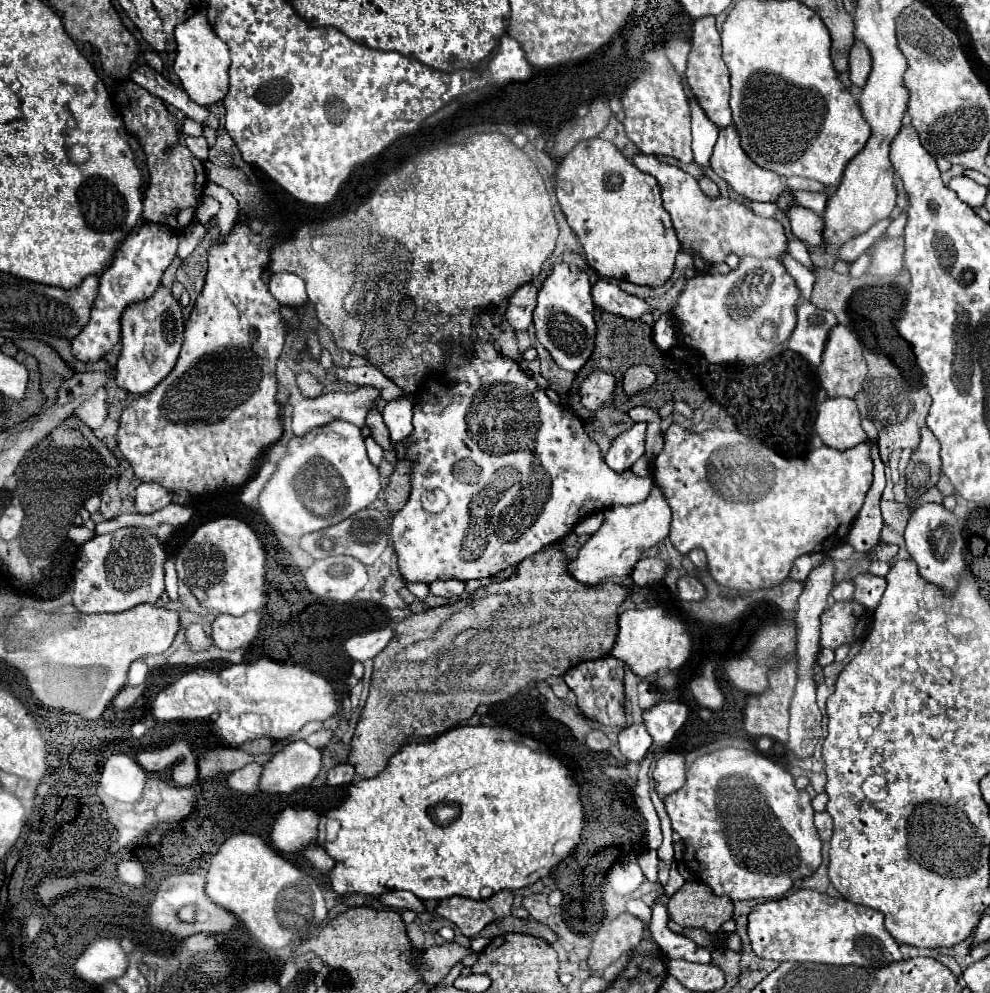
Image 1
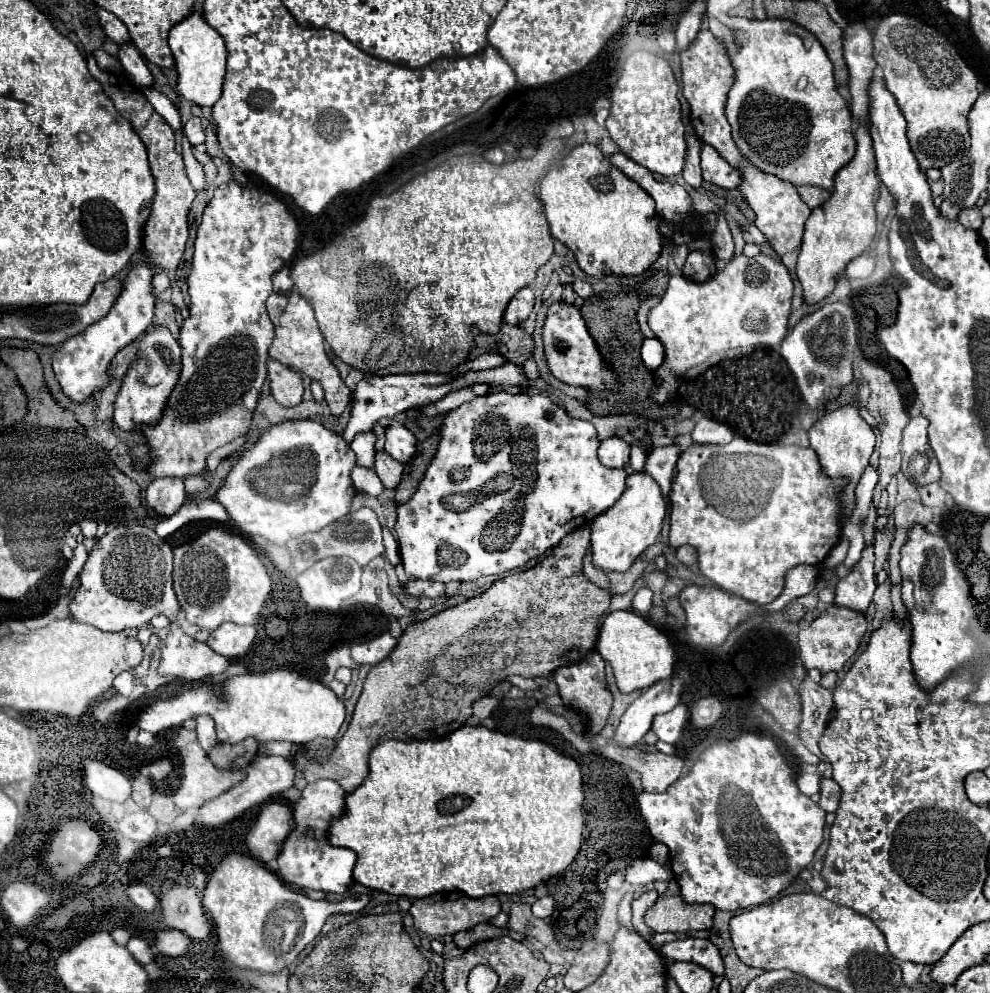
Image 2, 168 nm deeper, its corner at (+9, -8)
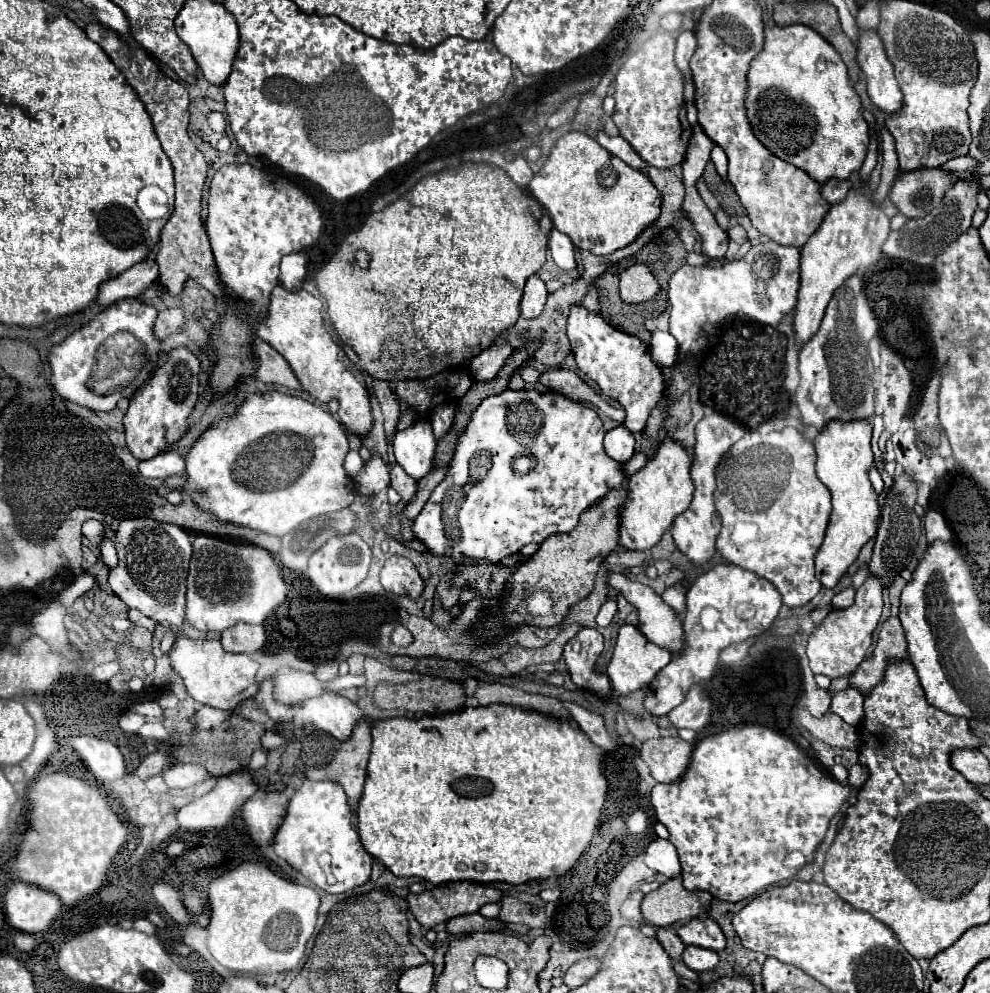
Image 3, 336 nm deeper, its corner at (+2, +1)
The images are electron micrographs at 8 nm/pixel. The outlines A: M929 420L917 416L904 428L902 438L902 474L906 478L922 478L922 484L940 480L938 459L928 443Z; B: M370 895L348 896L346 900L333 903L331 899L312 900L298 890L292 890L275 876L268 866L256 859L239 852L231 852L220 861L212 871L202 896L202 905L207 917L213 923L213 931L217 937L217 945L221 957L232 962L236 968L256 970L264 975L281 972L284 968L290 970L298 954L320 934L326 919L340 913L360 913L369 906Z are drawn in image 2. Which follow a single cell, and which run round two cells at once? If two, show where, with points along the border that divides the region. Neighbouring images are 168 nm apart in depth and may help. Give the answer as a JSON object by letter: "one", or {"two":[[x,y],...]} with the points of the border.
{"A":"one","B":"one"}

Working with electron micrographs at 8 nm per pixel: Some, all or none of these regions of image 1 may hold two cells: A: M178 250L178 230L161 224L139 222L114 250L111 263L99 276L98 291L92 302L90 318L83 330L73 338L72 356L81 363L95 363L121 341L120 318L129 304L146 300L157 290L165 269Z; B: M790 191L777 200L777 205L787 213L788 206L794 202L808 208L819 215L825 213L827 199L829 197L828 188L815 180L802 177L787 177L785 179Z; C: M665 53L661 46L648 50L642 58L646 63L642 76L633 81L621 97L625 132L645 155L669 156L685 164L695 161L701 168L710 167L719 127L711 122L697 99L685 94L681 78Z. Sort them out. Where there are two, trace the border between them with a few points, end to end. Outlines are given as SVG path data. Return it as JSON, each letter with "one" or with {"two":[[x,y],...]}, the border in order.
{"A":"one","B":{"two":[[790,191],[808,191],[826,191]]},"C":{"two":[[688,98],[691,115],[691,152],[694,160]]}}

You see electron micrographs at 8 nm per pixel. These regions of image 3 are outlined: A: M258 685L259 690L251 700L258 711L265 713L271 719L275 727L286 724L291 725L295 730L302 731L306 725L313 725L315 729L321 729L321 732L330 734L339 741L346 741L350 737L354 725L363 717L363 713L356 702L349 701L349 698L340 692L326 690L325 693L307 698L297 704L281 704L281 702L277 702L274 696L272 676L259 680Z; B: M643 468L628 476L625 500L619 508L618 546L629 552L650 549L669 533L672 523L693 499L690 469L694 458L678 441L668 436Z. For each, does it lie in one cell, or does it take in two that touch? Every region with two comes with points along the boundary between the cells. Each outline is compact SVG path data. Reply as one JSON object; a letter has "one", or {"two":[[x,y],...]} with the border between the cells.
{"A":"one","B":"one"}

